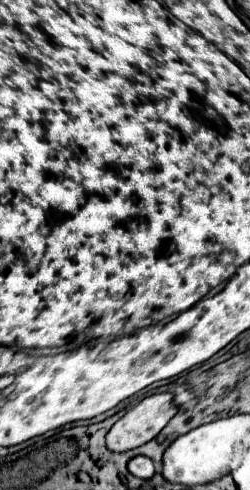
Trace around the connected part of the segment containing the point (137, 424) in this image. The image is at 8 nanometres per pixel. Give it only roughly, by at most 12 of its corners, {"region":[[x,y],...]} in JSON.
{"region":[[170,392],[146,396],[110,428],[126,452],[156,438],[178,412]]}

